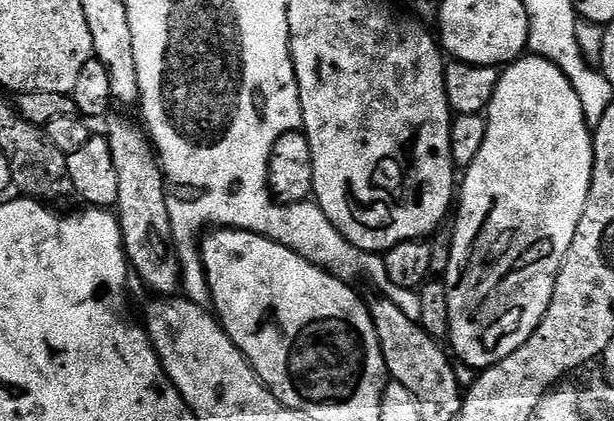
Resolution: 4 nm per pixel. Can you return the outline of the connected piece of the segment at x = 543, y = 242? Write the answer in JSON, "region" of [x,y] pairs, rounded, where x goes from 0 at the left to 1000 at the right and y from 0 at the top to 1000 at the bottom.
{"region":[[[853,133],[832,150],[816,173],[811,190],[811,209],[805,209],[805,228],[798,238],[792,264],[793,290],[790,295],[790,330],[779,354],[762,399],[754,406],[752,430],[746,442],[746,496],[743,508],[743,537],[736,546],[736,596],[730,620],[730,641],[720,653],[721,677],[730,691],[730,798],[728,810],[736,812],[735,838],[749,848],[754,867],[767,872],[780,884],[795,876],[796,869],[809,869],[837,827],[850,827],[857,808],[876,779],[883,751],[889,751],[889,732],[896,732],[896,713],[902,703],[902,675],[912,644],[912,629],[919,625],[922,599],[935,570],[935,551],[941,551],[941,523],[948,513],[948,494],[958,473],[961,456],[961,428],[964,425],[964,318],[958,290],[951,283],[948,252],[928,197],[919,176],[901,147],[888,138]]]}

